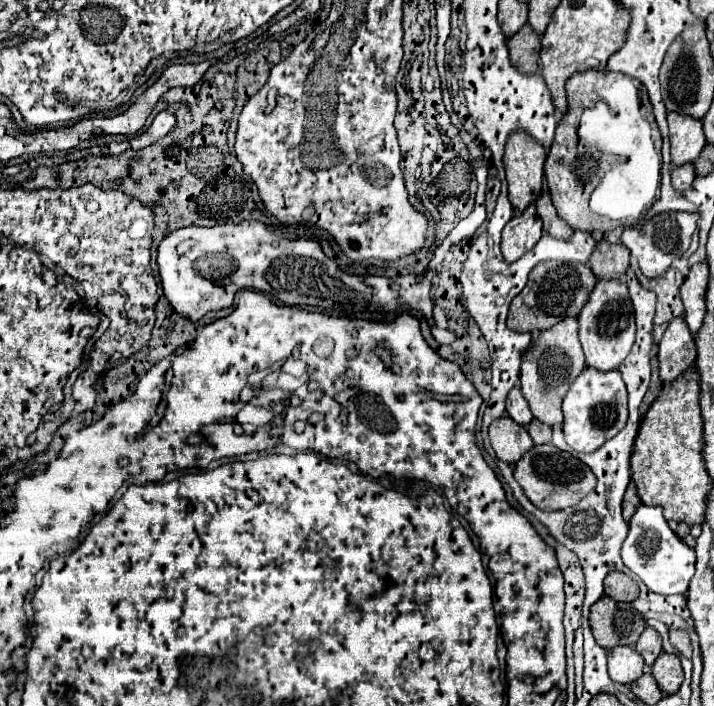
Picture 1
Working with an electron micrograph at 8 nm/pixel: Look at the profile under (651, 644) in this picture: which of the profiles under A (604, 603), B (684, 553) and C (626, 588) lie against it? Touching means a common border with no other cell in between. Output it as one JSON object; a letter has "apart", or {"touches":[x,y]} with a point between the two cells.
{"A":{"touches":[640,635]},"B":"apart","C":"apart"}

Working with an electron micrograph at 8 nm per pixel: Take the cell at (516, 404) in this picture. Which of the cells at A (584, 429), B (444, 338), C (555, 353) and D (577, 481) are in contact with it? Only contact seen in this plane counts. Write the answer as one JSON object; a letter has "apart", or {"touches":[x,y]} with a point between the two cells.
{"A":"apart","B":"apart","C":{"touches":[526,400]},"D":"apart"}

